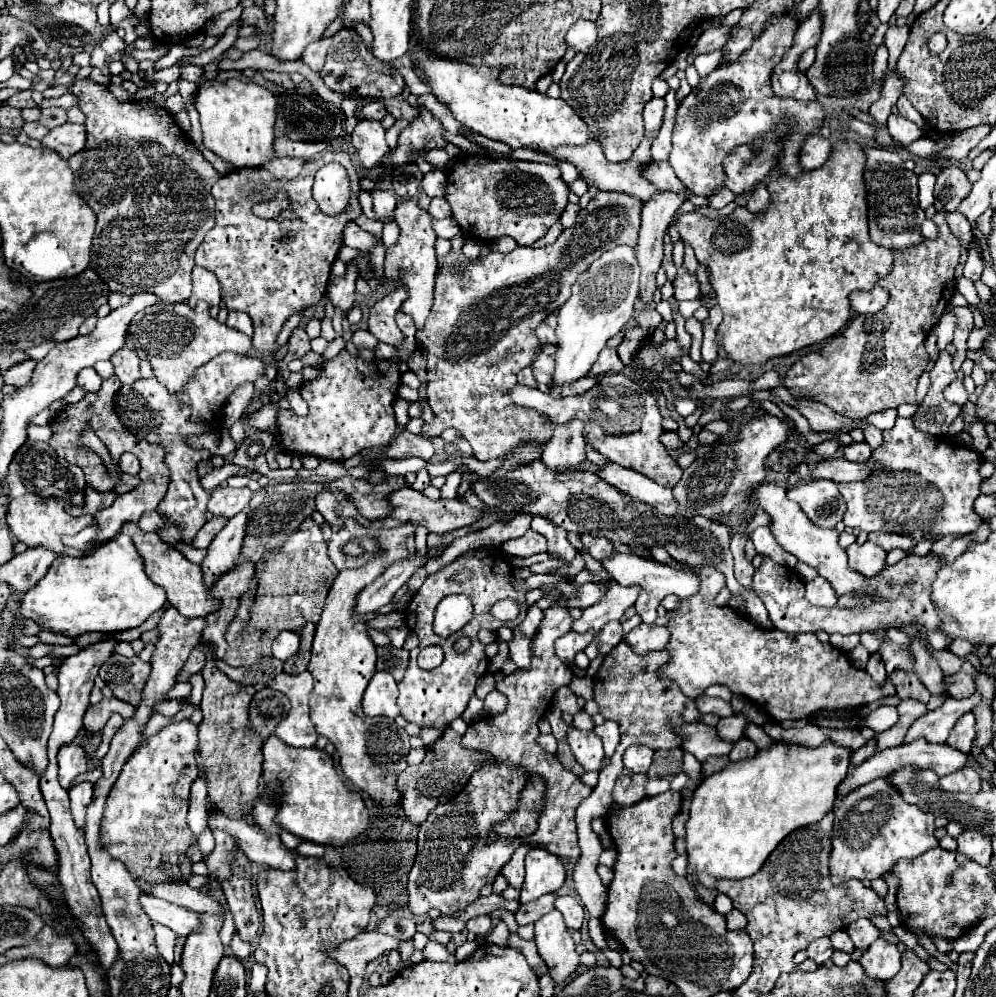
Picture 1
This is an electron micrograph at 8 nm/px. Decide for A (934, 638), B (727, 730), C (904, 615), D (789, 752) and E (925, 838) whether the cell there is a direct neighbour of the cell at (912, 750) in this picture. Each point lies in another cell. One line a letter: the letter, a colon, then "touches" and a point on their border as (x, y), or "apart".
A: apart
B: apart
C: apart
D: touches (838, 784)
E: touches (861, 785)

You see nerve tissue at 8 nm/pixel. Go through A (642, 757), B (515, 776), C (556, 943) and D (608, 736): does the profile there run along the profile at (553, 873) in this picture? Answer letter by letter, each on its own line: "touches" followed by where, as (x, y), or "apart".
A: apart
B: touches (548, 851)
C: apart
D: apart

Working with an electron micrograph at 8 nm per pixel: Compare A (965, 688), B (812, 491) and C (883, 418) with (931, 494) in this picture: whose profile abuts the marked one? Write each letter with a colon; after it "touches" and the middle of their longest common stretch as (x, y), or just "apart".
A: apart
B: touches (843, 500)
C: touches (893, 425)

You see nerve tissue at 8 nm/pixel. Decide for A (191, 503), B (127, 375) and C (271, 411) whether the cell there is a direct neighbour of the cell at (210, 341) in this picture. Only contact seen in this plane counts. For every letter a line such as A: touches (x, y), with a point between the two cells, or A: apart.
A: touches (197, 369)
B: touches (134, 352)
C: apart

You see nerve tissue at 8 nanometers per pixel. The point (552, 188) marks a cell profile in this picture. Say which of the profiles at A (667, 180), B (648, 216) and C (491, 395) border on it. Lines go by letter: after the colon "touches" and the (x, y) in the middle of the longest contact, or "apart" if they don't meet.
A: apart
B: apart
C: touches (527, 245)

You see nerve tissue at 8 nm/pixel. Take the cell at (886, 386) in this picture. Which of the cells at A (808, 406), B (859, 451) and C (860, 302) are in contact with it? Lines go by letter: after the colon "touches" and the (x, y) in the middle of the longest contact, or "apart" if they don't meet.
A: touches (818, 401)
B: apart
C: touches (885, 303)

